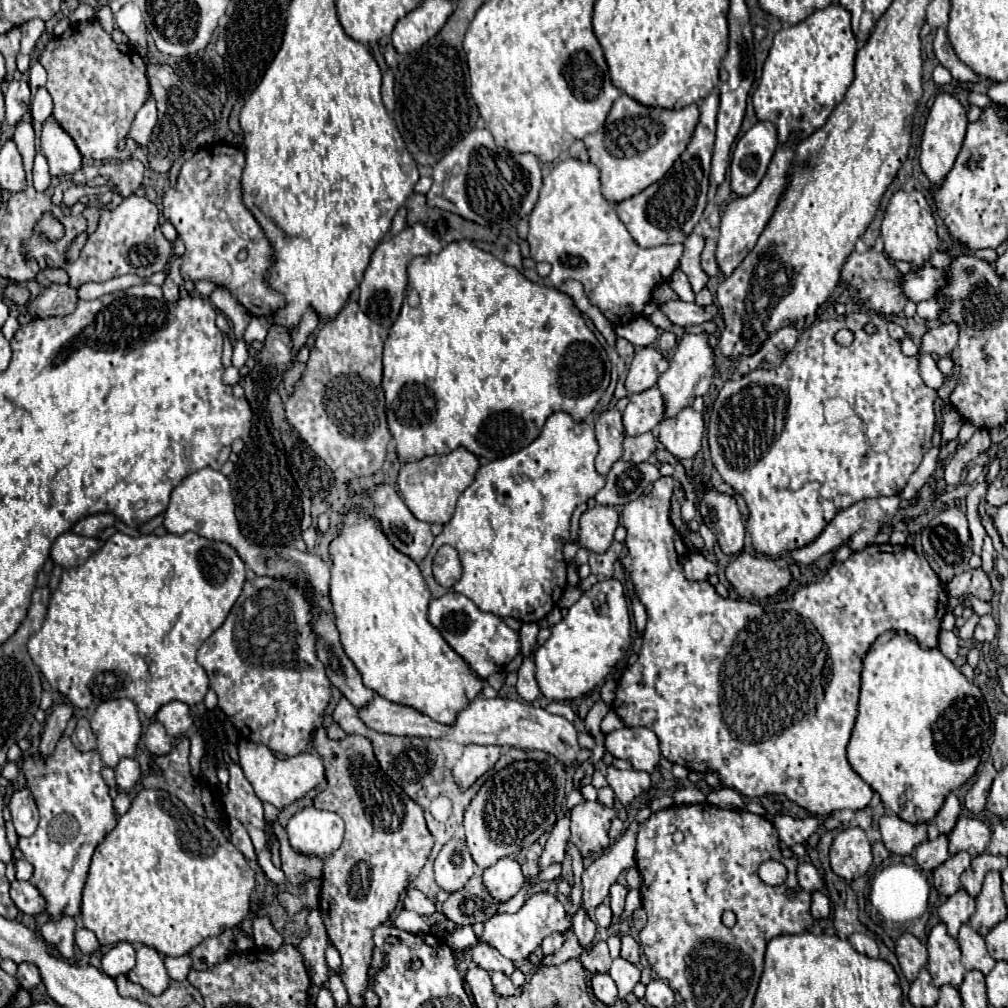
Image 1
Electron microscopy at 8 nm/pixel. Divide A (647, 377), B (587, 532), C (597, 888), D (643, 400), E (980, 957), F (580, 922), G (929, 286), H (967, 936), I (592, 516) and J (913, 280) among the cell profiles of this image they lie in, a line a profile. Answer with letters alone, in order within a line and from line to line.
A
B I
C
D
E H
F
G J

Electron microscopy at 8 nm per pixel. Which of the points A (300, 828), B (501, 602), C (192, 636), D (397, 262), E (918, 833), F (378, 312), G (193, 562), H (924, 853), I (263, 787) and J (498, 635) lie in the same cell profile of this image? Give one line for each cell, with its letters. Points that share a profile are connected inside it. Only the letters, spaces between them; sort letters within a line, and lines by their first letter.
A
B
C G
D F
E
H
I
J

